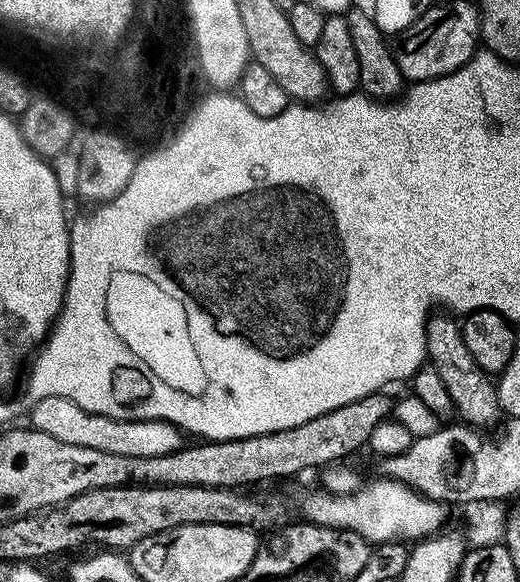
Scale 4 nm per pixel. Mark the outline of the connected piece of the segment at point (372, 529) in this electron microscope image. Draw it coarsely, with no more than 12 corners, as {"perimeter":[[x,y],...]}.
{"perimeter":[[386,478],[352,496],[303,500],[313,524],[368,542],[415,542],[444,527],[448,509]]}

